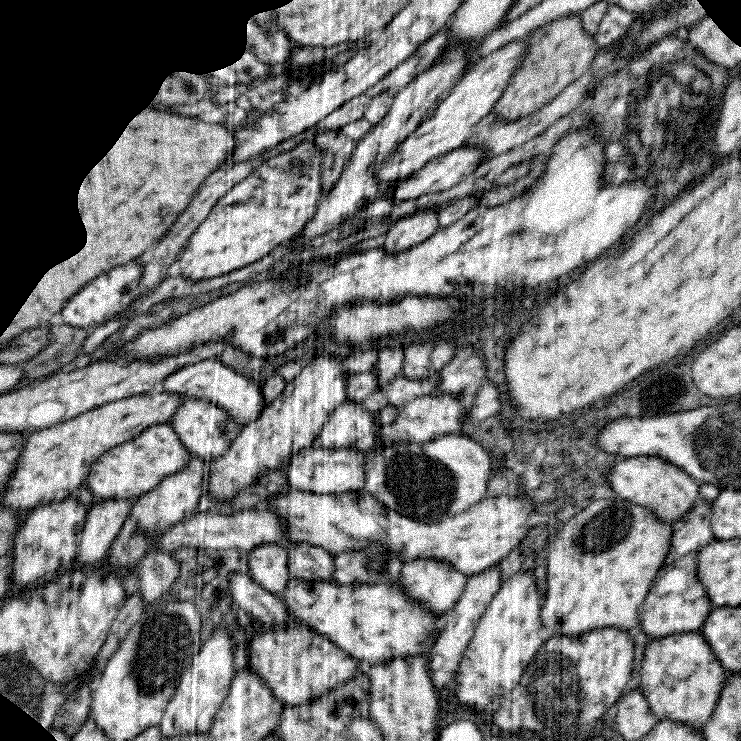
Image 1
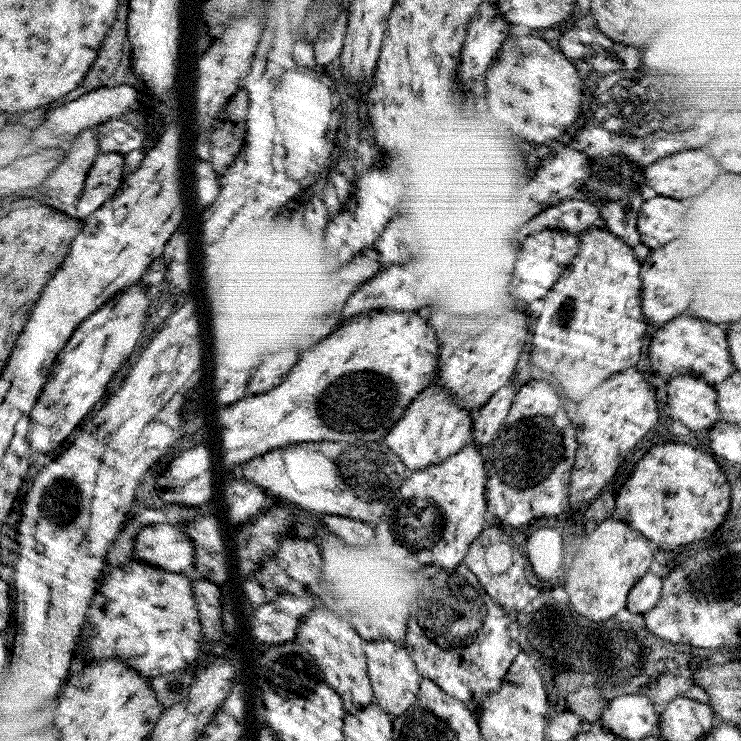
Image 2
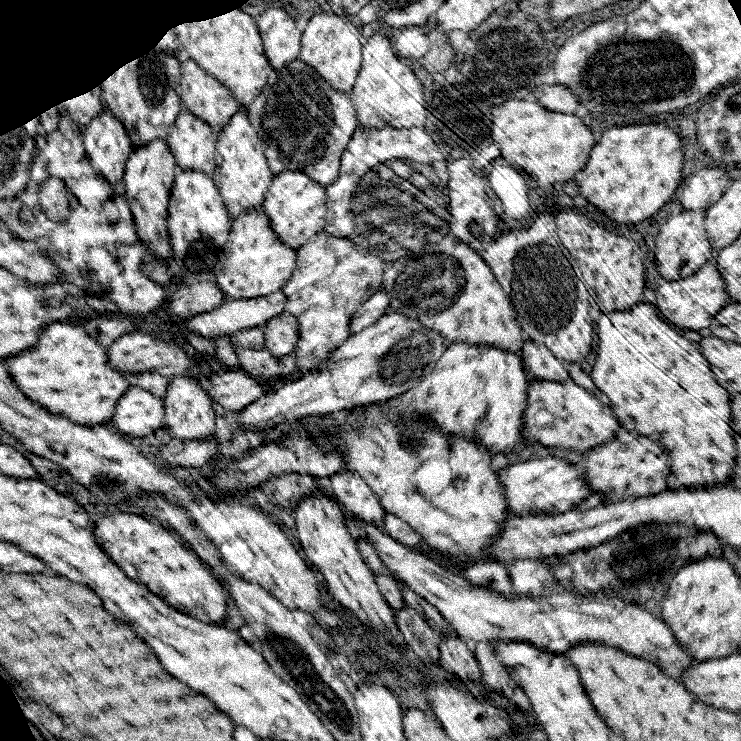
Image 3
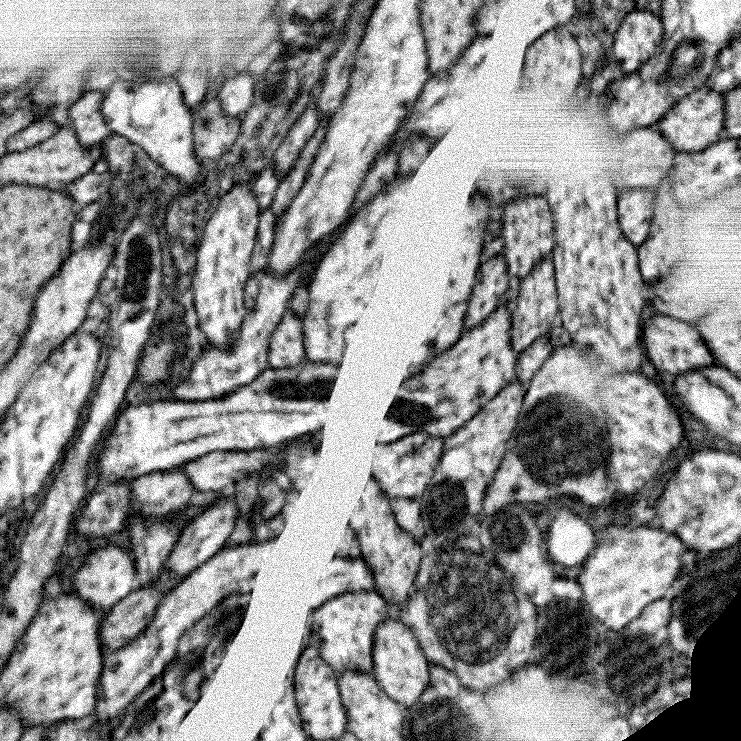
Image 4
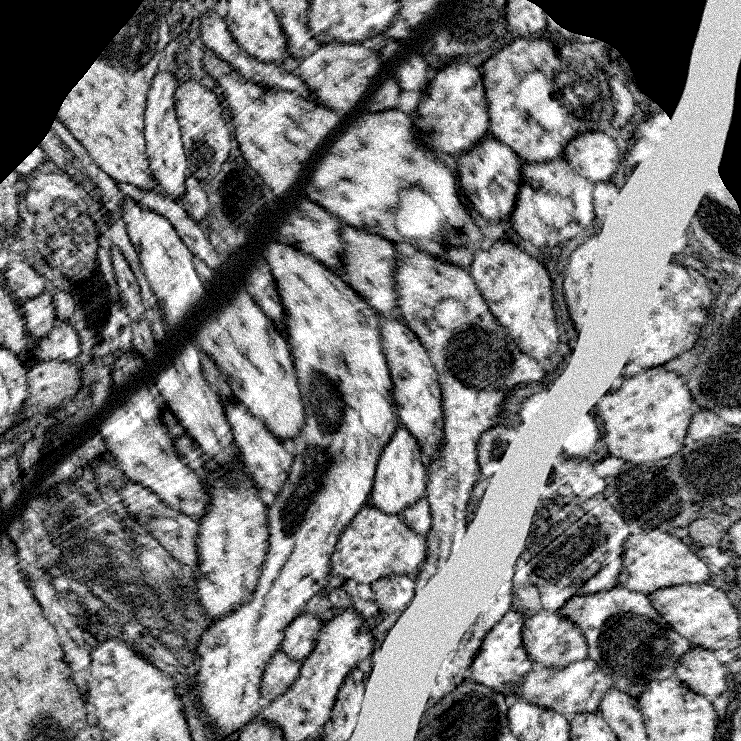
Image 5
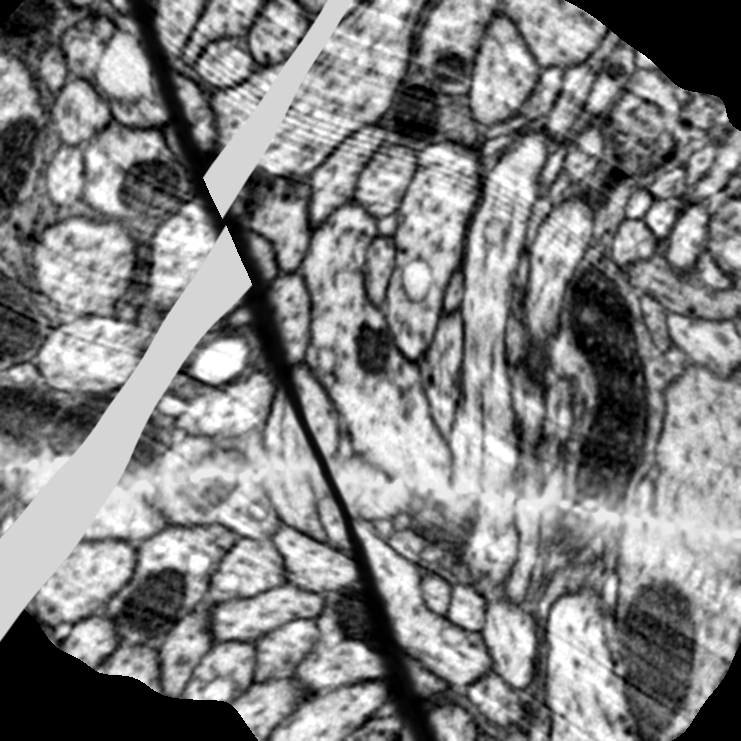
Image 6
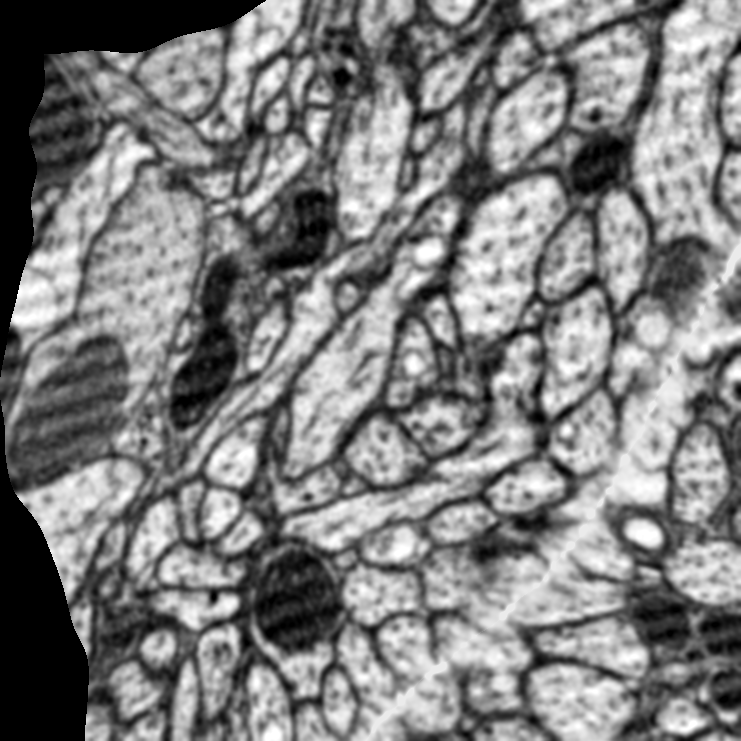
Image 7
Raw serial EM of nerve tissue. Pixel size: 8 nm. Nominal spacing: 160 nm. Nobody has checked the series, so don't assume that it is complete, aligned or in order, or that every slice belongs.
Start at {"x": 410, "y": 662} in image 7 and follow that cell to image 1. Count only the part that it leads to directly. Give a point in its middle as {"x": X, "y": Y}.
{"x": 248, "y": 714}

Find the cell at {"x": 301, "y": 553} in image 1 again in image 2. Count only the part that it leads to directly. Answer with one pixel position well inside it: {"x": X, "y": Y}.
{"x": 351, "y": 531}

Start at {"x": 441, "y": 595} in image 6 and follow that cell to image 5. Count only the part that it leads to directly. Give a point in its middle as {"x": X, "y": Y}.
{"x": 301, "y": 638}

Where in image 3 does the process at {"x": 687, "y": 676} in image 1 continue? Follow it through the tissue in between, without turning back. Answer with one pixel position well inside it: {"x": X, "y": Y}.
{"x": 688, "y": 303}

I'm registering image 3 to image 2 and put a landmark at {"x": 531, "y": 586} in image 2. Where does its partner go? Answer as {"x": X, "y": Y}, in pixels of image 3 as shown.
{"x": 477, "y": 164}

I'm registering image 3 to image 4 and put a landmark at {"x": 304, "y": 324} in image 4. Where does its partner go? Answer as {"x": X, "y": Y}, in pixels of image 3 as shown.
{"x": 397, "y": 517}

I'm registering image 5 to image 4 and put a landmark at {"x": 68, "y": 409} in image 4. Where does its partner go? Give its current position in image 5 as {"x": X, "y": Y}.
{"x": 156, "y": 685}

